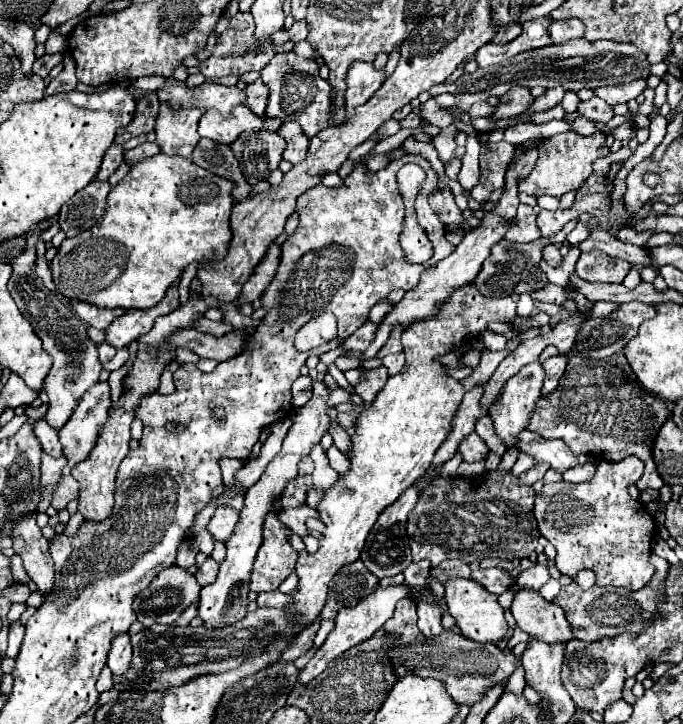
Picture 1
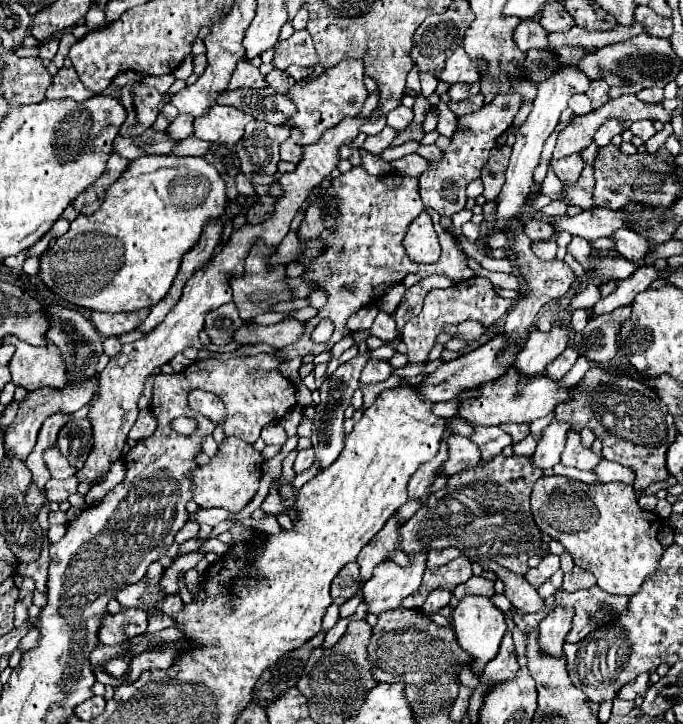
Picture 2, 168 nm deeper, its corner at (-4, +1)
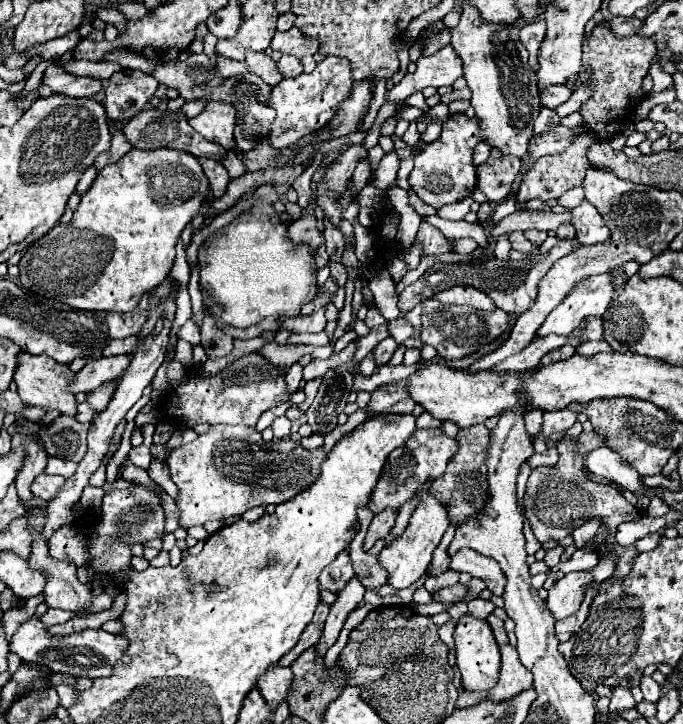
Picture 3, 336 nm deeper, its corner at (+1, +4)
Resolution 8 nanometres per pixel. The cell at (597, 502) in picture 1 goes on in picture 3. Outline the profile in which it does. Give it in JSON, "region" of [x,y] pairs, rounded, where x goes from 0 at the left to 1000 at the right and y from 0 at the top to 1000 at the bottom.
{"region":[[[854,595],[843,610],[823,605],[817,610],[817,624],[820,624],[817,641],[814,644],[791,644],[791,646],[779,649],[779,655],[773,660],[773,674],[770,674],[770,685],[767,685],[770,715],[782,732],[782,740],[791,749],[799,749],[805,743],[823,746],[823,743],[835,740],[840,729],[852,727],[861,718],[876,715],[880,720],[880,727],[890,732],[890,742],[873,757],[873,764],[878,773],[890,769],[902,771],[896,801],[911,804],[917,798],[919,787],[925,787],[925,776],[934,768],[934,760],[931,760],[931,754],[902,751],[902,746],[899,746],[902,727],[911,721],[937,718],[940,707],[934,702],[928,702],[925,696],[919,696],[899,671],[873,669],[861,659],[859,651],[852,644],[852,630],[877,616],[887,616],[884,602],[878,602],[870,595]]]}

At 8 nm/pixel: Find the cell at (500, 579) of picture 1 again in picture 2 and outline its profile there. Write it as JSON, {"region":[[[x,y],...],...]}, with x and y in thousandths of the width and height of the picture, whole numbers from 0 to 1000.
{"region":[[[690,797],[684,805],[675,805],[663,814],[663,825],[675,830],[681,822],[704,822],[704,825],[722,825],[722,802],[713,802],[707,797]]]}

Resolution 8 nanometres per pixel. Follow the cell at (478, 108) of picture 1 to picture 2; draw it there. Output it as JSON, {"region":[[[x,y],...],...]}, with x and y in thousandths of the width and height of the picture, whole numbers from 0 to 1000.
{"region":[[[698,128],[693,134],[684,134],[684,137],[675,137],[675,140],[657,140],[654,148],[666,156],[666,159],[684,159],[684,156],[693,156],[698,151],[704,151],[707,145],[707,131]]]}

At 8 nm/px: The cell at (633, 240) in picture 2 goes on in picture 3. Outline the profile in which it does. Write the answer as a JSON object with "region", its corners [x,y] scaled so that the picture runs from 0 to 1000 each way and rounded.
{"region":[[[852,276],[852,282],[837,290],[837,298],[840,298],[837,309],[843,315],[843,329],[852,337],[890,334],[890,329],[896,326],[893,318],[890,318],[890,312],[884,309],[884,301],[858,276]]]}

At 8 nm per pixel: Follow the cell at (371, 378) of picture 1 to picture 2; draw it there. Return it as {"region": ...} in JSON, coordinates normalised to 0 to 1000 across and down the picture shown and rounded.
{"region":[[[543,496],[540,504],[534,504],[534,510],[529,515],[529,529],[555,529],[555,526],[564,526],[572,515],[575,515],[575,507],[570,504],[570,499]]]}

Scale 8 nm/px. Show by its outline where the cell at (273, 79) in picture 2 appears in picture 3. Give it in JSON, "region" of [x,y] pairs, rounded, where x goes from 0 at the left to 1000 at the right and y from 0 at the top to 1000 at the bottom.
{"region":[[[413,77],[407,83],[407,97],[416,108],[430,108],[442,99],[442,88],[436,80],[428,80],[428,77]]]}

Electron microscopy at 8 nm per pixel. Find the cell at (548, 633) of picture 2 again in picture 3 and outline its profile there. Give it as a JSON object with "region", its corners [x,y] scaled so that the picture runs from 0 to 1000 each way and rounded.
{"region":[[[835,790],[823,801],[817,801],[805,818],[799,837],[811,854],[811,859],[820,859],[840,848],[855,826],[855,815],[867,804],[867,796],[858,790]]]}

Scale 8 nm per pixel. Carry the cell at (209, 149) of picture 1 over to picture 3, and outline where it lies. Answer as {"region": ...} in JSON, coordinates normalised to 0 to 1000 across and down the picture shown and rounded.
{"region":[[[299,218],[299,221],[293,221],[293,227],[296,227],[296,232],[299,232],[299,240],[302,240],[305,249],[307,249],[310,271],[313,271],[313,273],[322,273],[322,268],[328,268],[334,251],[337,251],[337,243],[334,243],[331,232],[325,229],[325,224],[310,221],[310,218]]]}

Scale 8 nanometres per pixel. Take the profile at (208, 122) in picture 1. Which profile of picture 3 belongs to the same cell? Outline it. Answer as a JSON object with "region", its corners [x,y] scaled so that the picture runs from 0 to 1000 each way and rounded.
{"region":[[[305,141],[302,149],[275,166],[278,174],[296,185],[302,193],[322,199],[325,204],[343,204],[343,174],[346,174],[346,149],[328,141]]]}

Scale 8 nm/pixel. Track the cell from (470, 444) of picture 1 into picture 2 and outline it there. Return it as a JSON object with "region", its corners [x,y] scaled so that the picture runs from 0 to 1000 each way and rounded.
{"region":[[[660,601],[654,606],[654,634],[646,640],[640,656],[652,656],[660,659],[678,648],[695,645],[704,634],[704,623],[701,617],[687,606],[687,604],[675,604],[675,601]]]}

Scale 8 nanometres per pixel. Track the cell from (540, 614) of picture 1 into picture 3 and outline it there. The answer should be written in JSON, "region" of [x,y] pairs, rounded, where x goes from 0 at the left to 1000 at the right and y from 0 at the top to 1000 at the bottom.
{"region":[[[679,757],[662,768],[659,785],[706,798],[712,804],[712,812],[720,815],[723,823],[738,823],[738,793],[732,793],[732,782],[726,782],[720,771]]]}

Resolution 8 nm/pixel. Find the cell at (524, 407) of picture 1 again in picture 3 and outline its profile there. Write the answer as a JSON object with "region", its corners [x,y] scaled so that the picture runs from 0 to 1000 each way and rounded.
{"region":[[[876,378],[876,381],[864,381],[852,390],[846,390],[837,403],[829,409],[829,414],[808,428],[808,434],[802,434],[802,439],[796,442],[796,448],[791,450],[791,456],[785,459],[785,464],[799,464],[799,461],[835,461],[843,453],[849,453],[849,448],[855,445],[858,436],[881,436],[896,414],[896,381],[893,378]]]}

